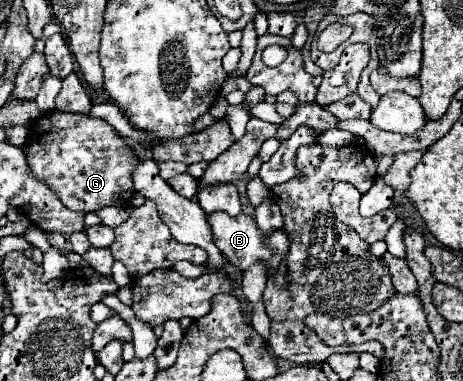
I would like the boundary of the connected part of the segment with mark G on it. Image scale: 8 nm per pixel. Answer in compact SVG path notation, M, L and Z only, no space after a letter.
M57 110L45 112L37 118L35 126L31 122L23 152L33 176L45 182L69 210L87 214L105 206L131 206L131 174L137 162L123 136L119 136L105 120L95 116L63 114Z

